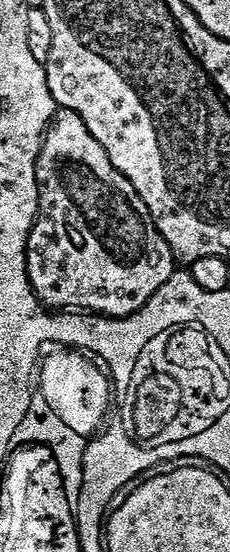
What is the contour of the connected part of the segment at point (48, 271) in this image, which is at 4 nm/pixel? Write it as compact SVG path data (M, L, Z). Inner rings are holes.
M63 110L57 111L48 131L44 134L44 144L40 147L40 157L36 163L36 181L38 182L40 215L36 217L36 225L32 227L32 233L28 239L28 280L32 283L32 291L35 292L37 300L49 310L79 310L84 314L109 318L133 316L135 312L142 311L146 302L150 302L150 298L154 298L154 294L158 294L158 290L166 286L172 273L177 271L178 262L172 257L170 246L156 229L150 210L146 202L142 202L138 190L134 190L134 186L130 186L130 182L117 170L114 162L110 162L106 150L102 150L98 138L94 138L94 134L86 130L86 122L82 122L78 114Z

